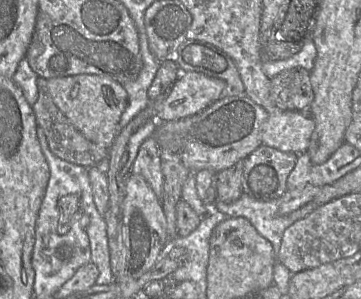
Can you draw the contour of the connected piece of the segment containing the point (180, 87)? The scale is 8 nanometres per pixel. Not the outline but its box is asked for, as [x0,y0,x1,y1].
[155,71,225,121]

